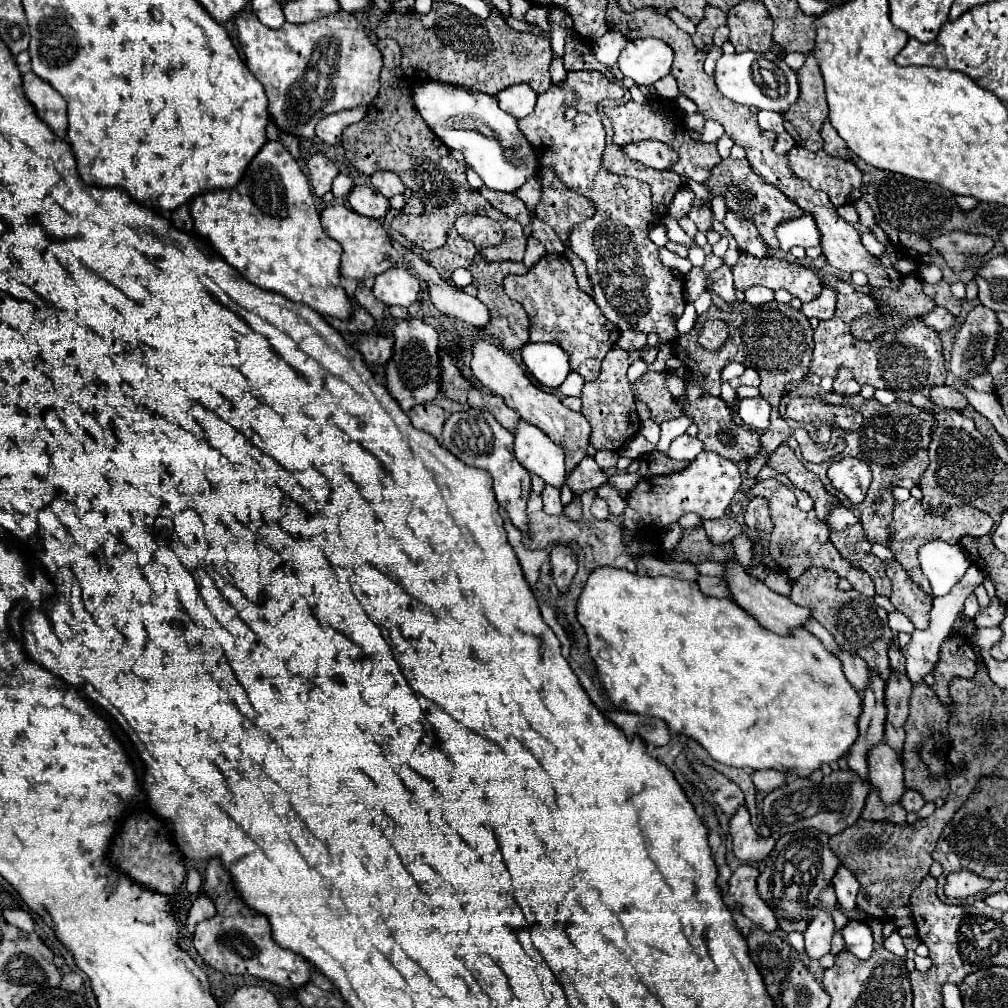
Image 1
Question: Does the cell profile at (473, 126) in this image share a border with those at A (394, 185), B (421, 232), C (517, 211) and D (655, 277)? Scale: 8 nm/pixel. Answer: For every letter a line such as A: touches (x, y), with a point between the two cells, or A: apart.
A: apart
B: touches (424, 121)
C: touches (497, 190)
D: touches (529, 142)

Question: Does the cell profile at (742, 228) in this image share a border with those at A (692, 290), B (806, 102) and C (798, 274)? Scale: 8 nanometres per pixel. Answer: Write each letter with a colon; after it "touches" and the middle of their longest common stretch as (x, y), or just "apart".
A: apart
B: apart
C: touches (754, 255)

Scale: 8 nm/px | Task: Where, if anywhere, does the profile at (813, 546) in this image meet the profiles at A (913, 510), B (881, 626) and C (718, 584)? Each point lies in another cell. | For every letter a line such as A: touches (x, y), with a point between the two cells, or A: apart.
A: apart
B: touches (818, 565)
C: apart

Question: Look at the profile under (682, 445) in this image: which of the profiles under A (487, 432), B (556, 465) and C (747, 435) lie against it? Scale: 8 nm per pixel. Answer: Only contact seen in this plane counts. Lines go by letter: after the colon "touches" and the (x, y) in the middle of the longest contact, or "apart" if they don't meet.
A: apart
B: apart
C: touches (701, 443)

